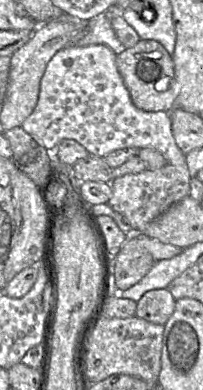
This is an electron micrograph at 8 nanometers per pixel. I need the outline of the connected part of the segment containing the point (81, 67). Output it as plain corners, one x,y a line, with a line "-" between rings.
69,45
59,50
47,64
40,82
40,92
34,111
22,128
46,150
53,152
64,139
80,143
91,155
106,157
123,148
152,148
160,152
167,163
187,165
186,155
179,149
172,133
170,112
147,112
137,108
130,97
116,65
116,54
106,45
79,47

